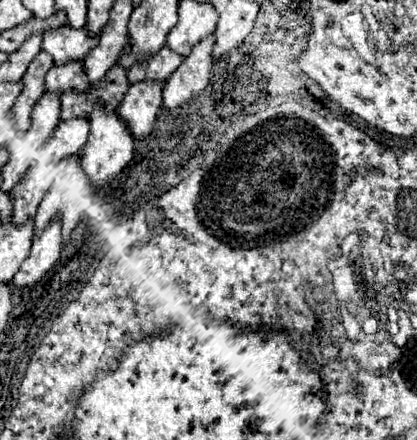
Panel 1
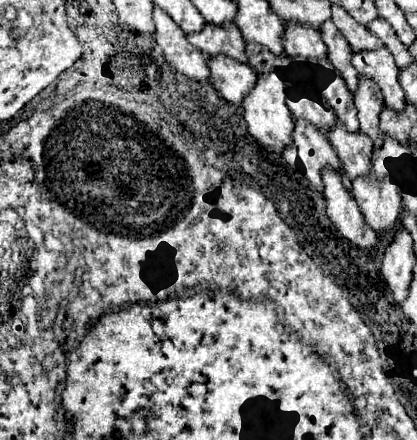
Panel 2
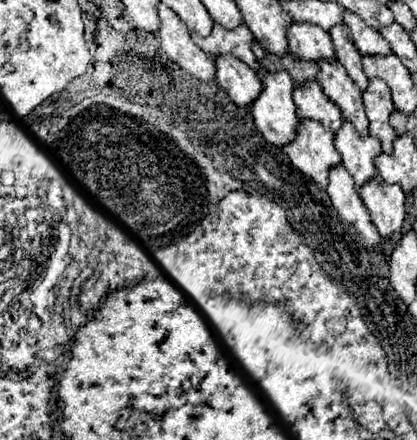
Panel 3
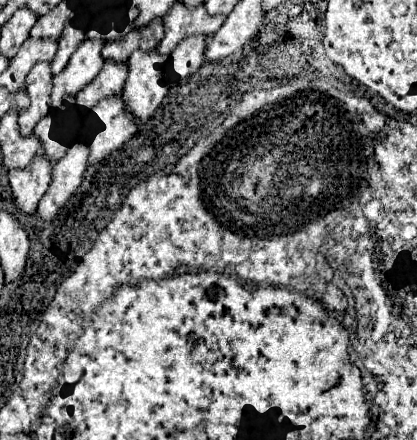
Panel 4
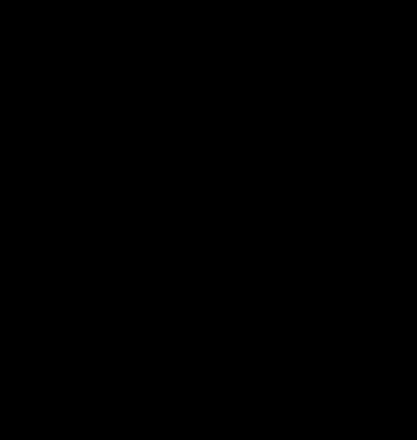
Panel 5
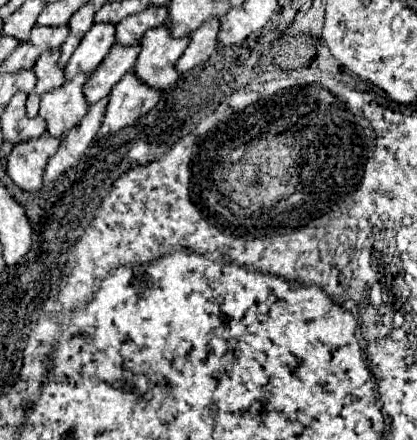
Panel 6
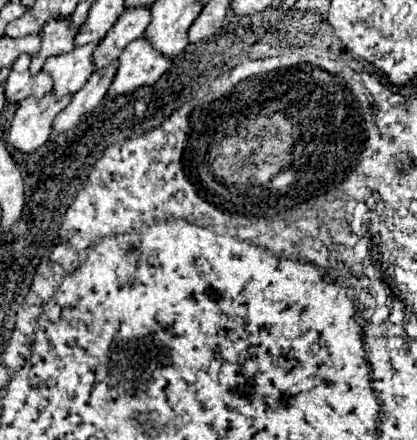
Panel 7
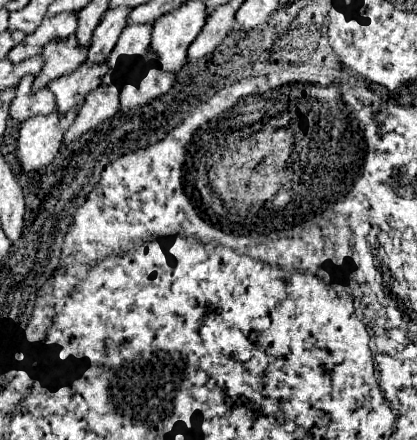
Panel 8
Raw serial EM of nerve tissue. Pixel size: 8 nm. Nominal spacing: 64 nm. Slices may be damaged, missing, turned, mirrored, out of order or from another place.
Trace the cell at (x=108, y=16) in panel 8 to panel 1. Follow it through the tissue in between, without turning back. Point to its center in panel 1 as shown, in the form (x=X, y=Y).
(x=46, y=115)

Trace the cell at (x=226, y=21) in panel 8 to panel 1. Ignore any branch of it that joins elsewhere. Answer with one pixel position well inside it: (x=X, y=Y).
(x=142, y=104)

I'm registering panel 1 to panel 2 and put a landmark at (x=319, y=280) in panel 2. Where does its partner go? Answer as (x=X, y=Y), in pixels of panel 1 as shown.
(x=74, y=308)

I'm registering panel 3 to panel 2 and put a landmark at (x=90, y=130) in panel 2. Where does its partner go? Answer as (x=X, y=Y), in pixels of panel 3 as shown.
(x=97, y=139)

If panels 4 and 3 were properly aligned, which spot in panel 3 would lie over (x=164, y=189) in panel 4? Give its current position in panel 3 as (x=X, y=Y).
(x=248, y=200)

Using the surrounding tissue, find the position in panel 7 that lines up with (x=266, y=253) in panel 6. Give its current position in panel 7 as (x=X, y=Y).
(x=262, y=233)

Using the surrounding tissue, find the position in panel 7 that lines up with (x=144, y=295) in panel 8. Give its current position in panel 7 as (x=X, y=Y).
(x=138, y=270)

